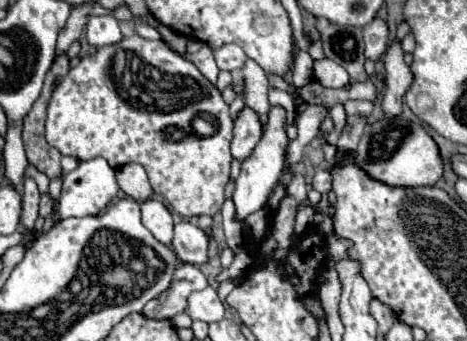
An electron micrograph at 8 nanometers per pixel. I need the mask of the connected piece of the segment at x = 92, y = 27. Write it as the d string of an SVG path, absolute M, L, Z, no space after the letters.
M91 16L87 22L87 40L93 46L111 46L121 40L119 22L113 16Z

